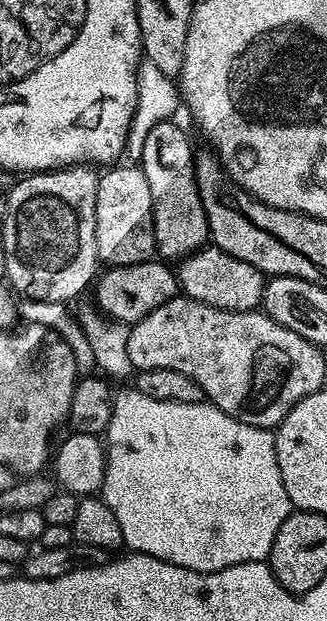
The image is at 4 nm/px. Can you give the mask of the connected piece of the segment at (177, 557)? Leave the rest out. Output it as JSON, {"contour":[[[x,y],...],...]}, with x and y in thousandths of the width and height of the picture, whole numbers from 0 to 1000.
{"contour":[[[388,622],[379,631],[349,633],[343,673],[321,694],[321,720],[327,757],[315,771],[309,802],[327,810],[333,821],[346,821],[358,841],[370,845],[376,874],[401,889],[440,889],[446,895],[465,895],[517,905],[529,911],[554,911],[593,921],[673,921],[700,911],[804,905],[829,890],[838,866],[859,852],[859,844],[896,824],[884,795],[872,795],[872,776],[859,776],[859,750],[847,750],[838,694],[823,689],[761,686],[749,680],[725,680],[725,673],[688,667],[661,651],[492,647],[480,641],[443,641],[443,634],[416,631],[410,623]]]}

